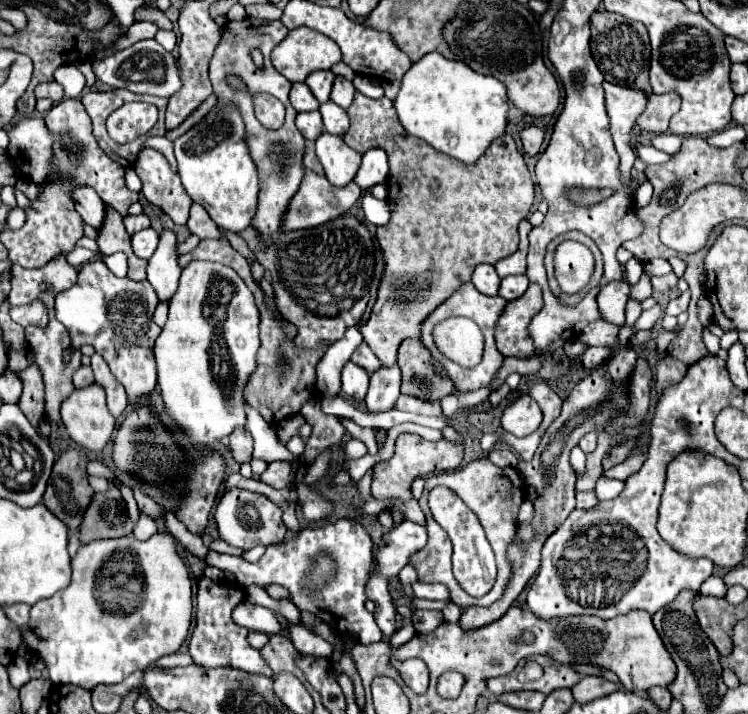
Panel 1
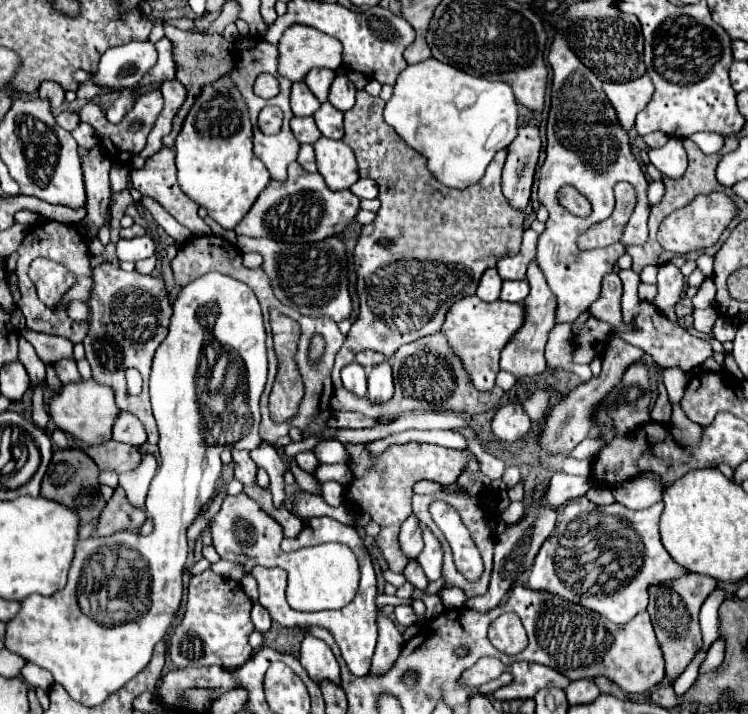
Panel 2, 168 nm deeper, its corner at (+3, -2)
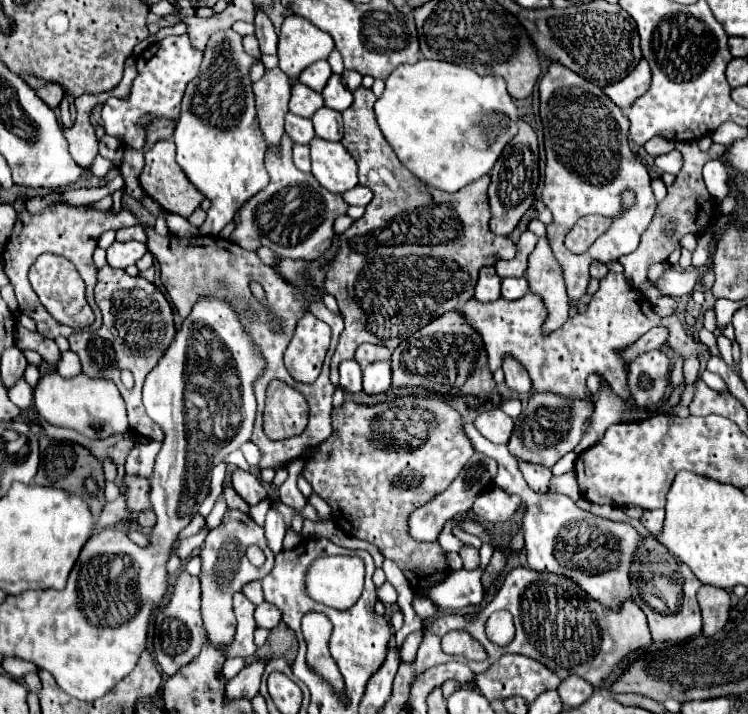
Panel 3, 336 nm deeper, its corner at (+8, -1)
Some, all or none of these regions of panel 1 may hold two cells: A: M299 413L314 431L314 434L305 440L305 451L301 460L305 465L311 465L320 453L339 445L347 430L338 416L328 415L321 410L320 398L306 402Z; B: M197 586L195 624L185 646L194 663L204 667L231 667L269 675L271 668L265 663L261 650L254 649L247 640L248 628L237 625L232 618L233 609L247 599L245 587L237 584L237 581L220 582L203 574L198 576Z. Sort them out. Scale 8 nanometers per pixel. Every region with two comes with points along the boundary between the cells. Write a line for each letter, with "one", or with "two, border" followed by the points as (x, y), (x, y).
A: one
B: one

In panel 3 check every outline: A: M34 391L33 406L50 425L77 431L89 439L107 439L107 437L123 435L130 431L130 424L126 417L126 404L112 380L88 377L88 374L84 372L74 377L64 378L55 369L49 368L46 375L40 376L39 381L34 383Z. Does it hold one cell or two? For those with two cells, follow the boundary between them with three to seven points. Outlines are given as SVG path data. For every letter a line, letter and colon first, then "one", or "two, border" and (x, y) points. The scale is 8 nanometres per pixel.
A: one

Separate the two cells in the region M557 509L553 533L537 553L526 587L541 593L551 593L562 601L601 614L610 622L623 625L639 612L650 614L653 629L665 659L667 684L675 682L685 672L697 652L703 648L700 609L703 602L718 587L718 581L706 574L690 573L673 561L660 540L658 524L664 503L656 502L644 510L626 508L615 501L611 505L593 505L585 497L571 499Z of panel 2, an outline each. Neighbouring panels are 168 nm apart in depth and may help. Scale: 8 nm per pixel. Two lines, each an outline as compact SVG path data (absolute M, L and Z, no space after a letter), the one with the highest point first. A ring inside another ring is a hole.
M585 497L571 499L557 509L557 519L553 533L543 542L537 553L526 587L541 593L551 593L562 601L601 614L610 622L623 625L630 622L639 612L646 611L649 604L649 590L652 587L677 581L690 574L680 564L673 561L660 540L658 524L664 503L656 502L644 510L626 508L615 501L611 505L593 505Z
M690 573L684 577L678 578L677 581L667 582L652 587L649 590L649 604L646 612L650 614L653 623L653 629L665 659L665 671L667 684L675 682L685 672L685 669L691 660L695 658L697 652L703 648L703 635L700 628L700 609L703 602L713 593L713 590L718 587L718 581L706 574Z

